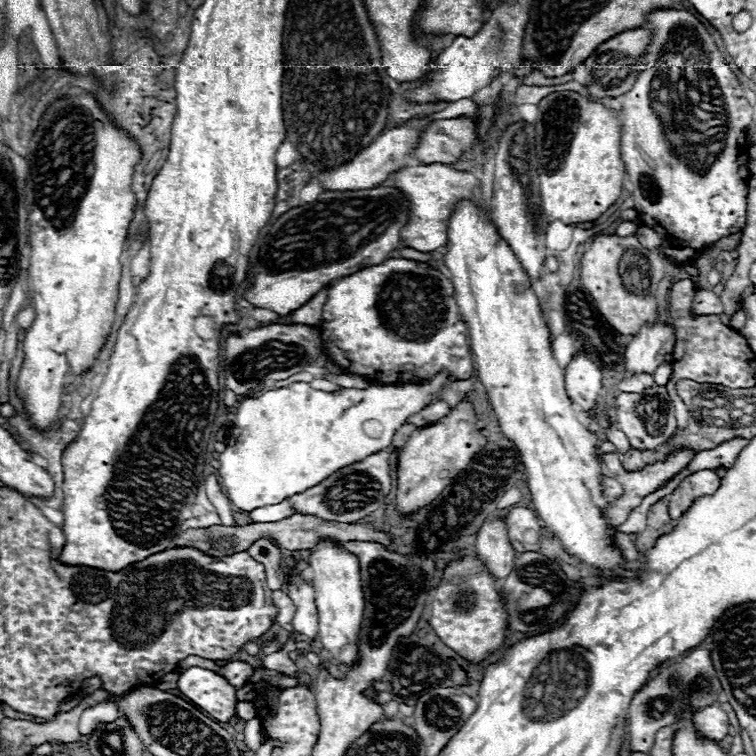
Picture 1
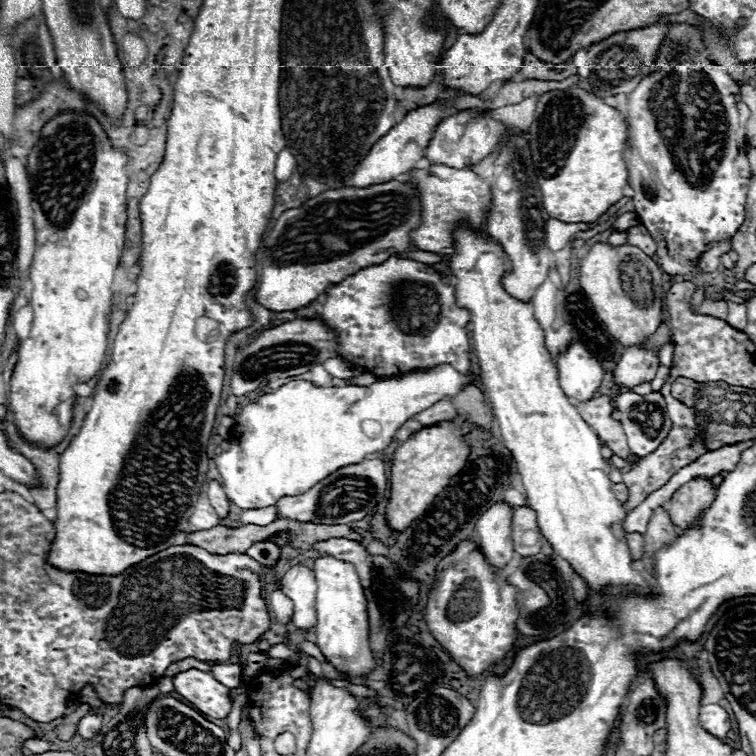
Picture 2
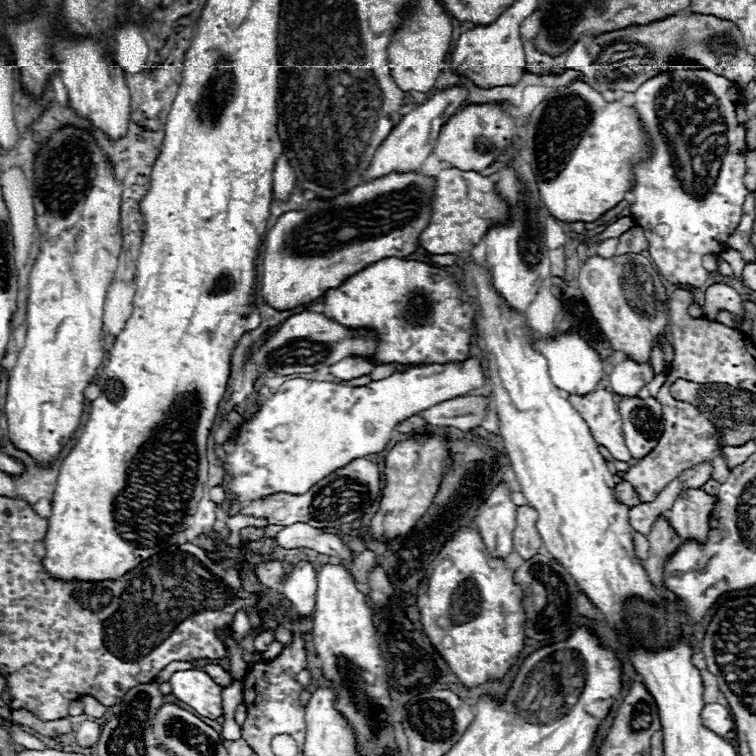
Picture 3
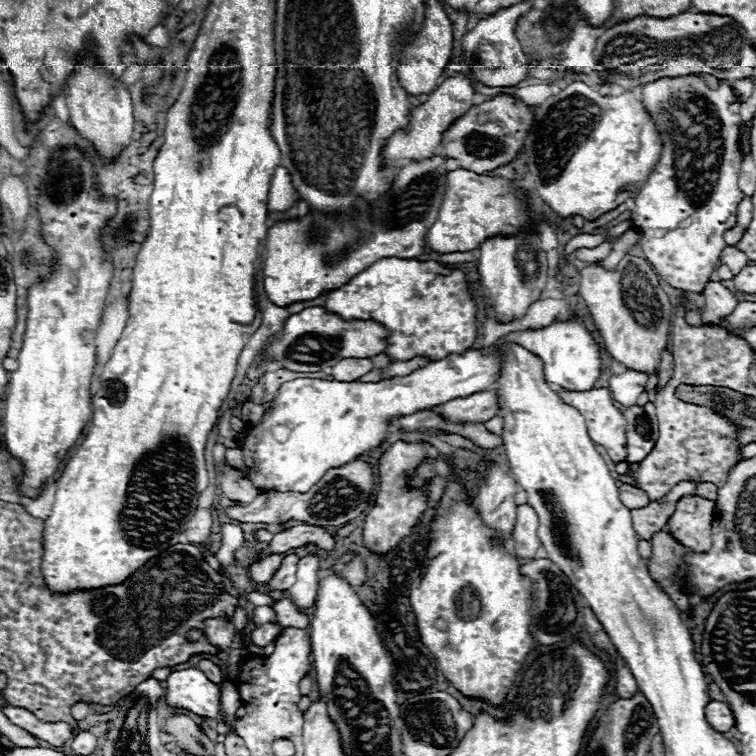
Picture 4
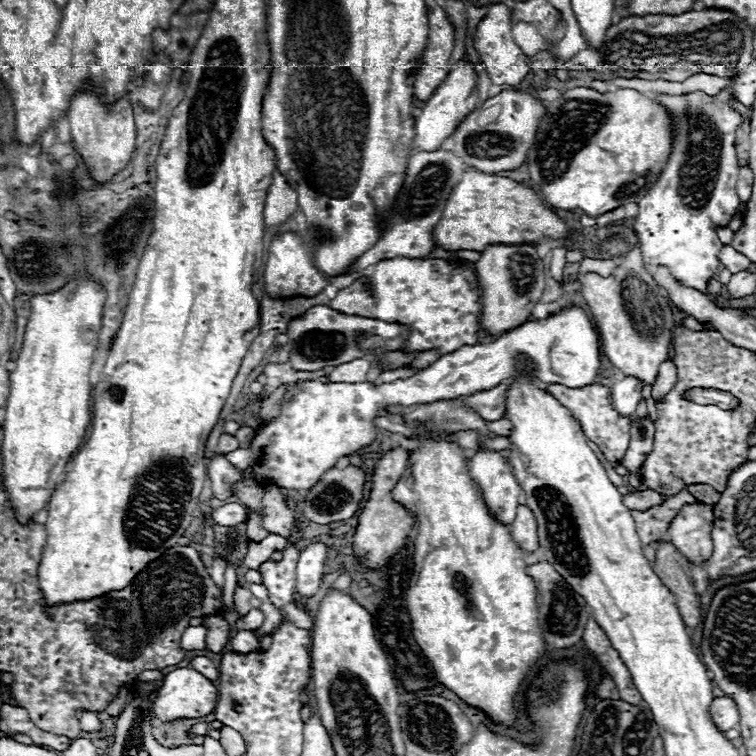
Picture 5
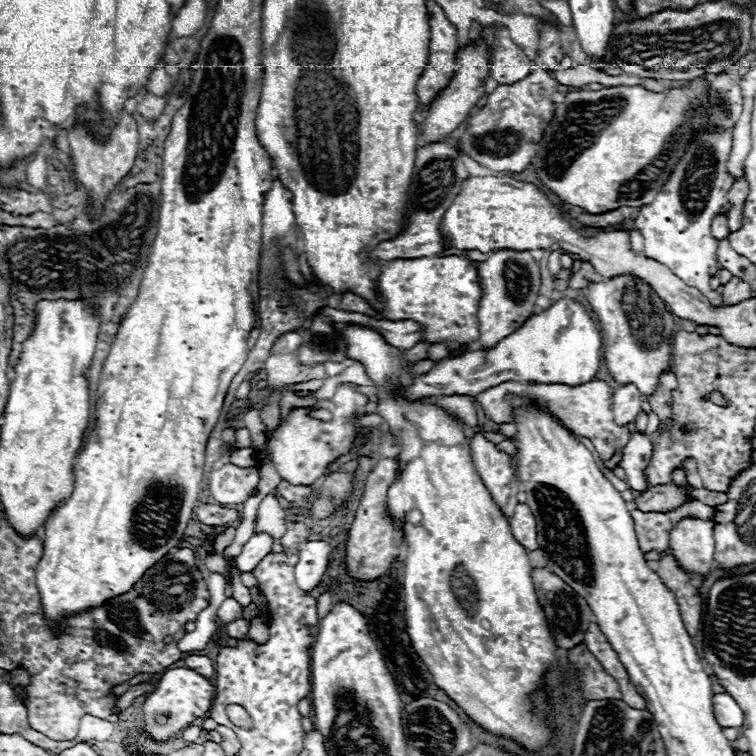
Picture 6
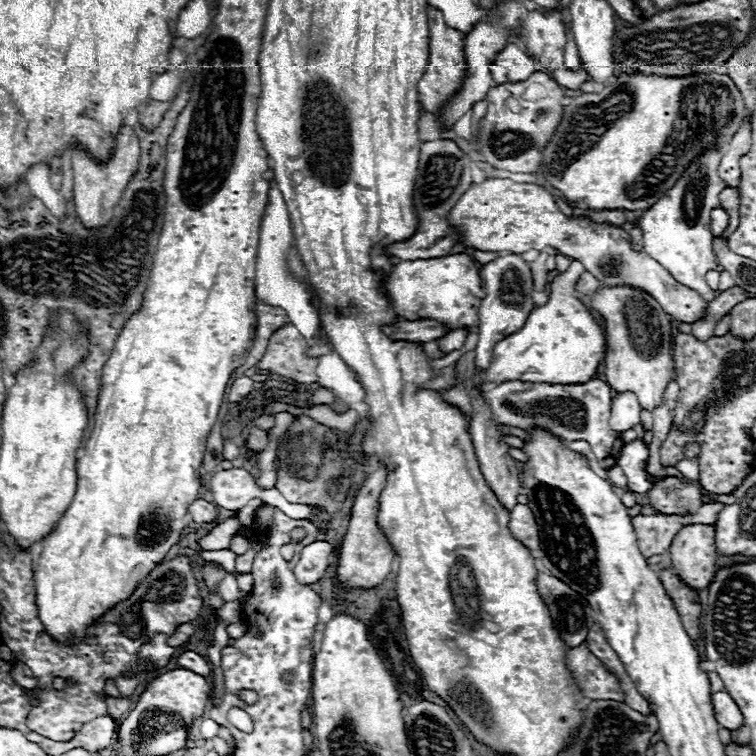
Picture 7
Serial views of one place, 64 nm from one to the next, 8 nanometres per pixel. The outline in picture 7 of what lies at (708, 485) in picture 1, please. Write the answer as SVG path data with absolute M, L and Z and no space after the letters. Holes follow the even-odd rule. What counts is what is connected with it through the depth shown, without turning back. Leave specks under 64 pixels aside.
M688 524L670 544L672 568L694 590L706 588L716 570L716 540L714 526Z

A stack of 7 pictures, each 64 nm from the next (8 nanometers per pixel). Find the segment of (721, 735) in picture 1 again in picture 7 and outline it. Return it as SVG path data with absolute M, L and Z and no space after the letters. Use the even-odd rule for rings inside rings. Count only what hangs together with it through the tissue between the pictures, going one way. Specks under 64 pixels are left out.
M728 692L712 694L712 704L714 704L714 714L716 714L716 720L720 722L720 726L724 726L728 730L738 730L744 724L742 712L740 712L738 704L730 698Z

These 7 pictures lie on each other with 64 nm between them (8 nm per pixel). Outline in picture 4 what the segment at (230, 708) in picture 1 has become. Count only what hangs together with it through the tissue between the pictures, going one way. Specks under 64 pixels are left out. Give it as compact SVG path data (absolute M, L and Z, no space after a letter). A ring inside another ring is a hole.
M196 668L176 670L166 680L166 702L174 708L190 710L198 716L218 718L220 714L220 686L210 682L204 672Z

